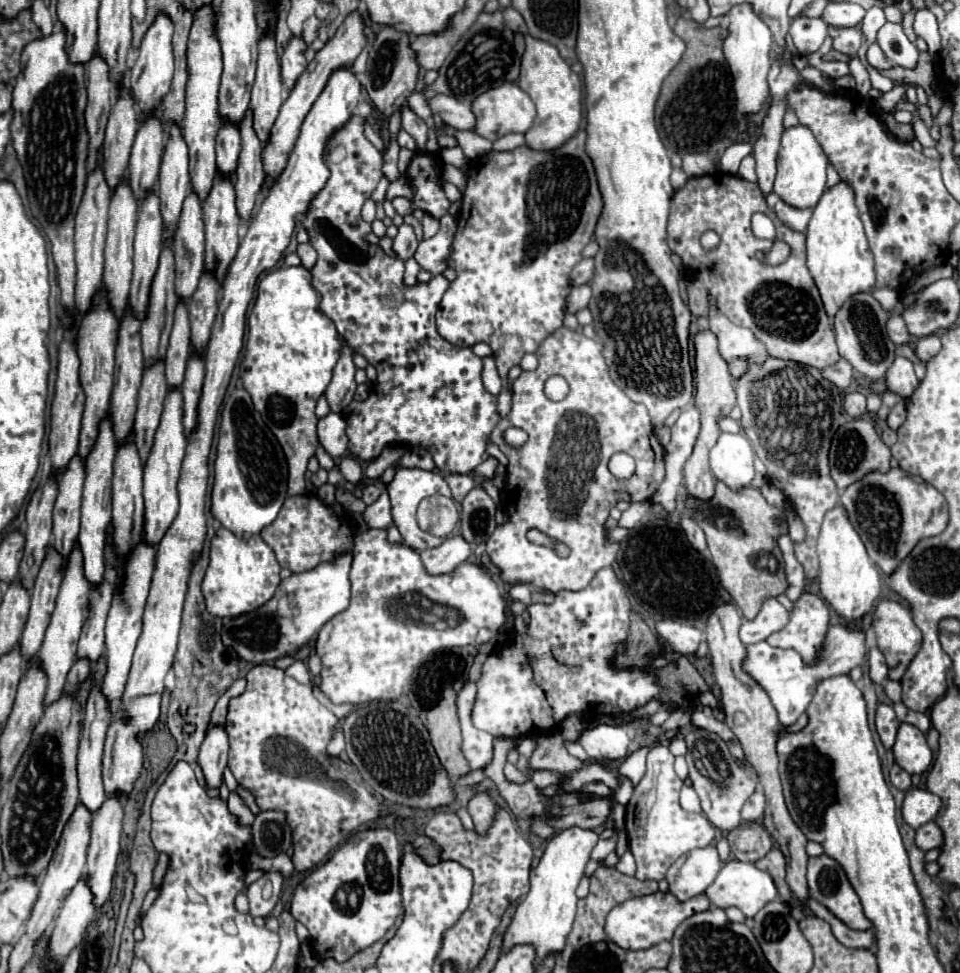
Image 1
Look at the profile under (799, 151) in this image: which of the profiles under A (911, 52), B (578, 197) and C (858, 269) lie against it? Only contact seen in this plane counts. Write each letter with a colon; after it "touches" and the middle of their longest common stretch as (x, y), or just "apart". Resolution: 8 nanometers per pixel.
A: apart
B: apart
C: touches (818, 199)

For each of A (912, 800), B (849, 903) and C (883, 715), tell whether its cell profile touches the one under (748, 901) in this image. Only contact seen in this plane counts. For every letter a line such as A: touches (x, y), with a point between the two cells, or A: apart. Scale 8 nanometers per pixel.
A: apart
B: apart
C: apart

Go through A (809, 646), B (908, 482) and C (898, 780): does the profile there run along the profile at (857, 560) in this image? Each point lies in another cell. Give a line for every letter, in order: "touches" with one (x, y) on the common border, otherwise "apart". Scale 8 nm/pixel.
A: touches (825, 601)
B: touches (861, 539)
C: apart

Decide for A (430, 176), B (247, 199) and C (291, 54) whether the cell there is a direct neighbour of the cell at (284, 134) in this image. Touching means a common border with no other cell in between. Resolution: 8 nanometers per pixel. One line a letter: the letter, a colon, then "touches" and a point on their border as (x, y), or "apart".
A: apart
B: touches (262, 160)
C: touches (297, 78)

